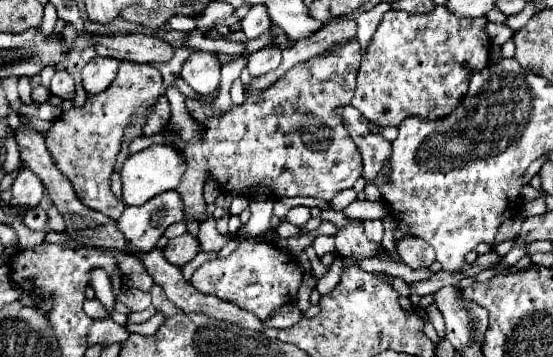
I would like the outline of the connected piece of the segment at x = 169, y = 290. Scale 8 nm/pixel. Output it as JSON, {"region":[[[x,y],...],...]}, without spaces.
{"region":[[[153,250],[153,254],[143,254],[143,256],[139,256],[141,258],[141,262],[147,266],[147,270],[149,270],[149,274],[153,276],[153,280],[155,280],[155,284],[159,284],[163,290],[165,290],[165,294],[167,294],[167,298],[177,306],[177,308],[181,308],[183,312],[199,312],[199,314],[209,314],[211,318],[217,318],[217,320],[227,320],[227,322],[237,322],[239,326],[245,326],[245,328],[253,328],[253,330],[263,330],[265,326],[263,326],[263,322],[255,316],[255,314],[249,314],[249,312],[245,312],[245,310],[241,310],[241,308],[237,308],[237,306],[233,306],[231,302],[225,302],[225,300],[219,300],[217,296],[207,296],[207,294],[201,294],[201,292],[197,292],[185,278],[183,278],[183,274],[181,274],[181,268],[177,268],[177,266],[173,266],[173,264],[169,264],[167,260],[165,260],[165,256],[163,256],[163,252],[161,250]]]}

